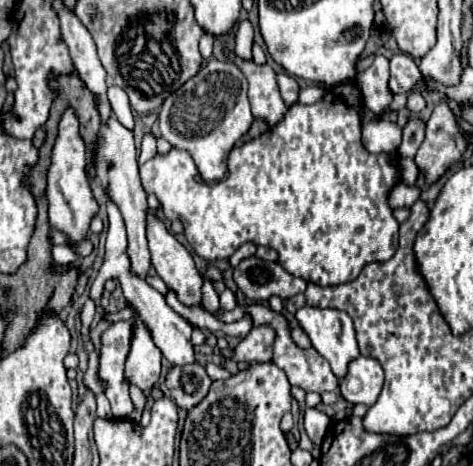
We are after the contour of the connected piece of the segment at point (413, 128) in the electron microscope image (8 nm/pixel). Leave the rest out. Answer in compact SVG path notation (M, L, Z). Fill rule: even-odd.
M412 119L404 127L404 139L402 139L402 145L398 149L400 157L414 157L422 141L424 141L424 123L418 119Z

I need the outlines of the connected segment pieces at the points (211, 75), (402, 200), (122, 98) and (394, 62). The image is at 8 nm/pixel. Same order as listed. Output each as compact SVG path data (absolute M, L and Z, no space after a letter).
M208 61L198 75L170 95L160 109L160 133L174 147L190 153L204 181L220 181L236 141L250 129L254 117L248 103L248 83L232 61Z
M400 183L390 193L390 207L392 209L410 207L410 205L414 205L414 201L418 201L418 197L420 197L420 189L418 187L410 187L406 183Z
M110 87L108 89L108 99L110 99L110 105L112 105L112 111L116 115L116 119L130 131L134 131L135 121L132 117L132 109L130 109L130 103L128 103L128 97L122 89L118 87Z
M398 53L390 59L390 91L392 93L408 93L424 81L414 59L406 53Z

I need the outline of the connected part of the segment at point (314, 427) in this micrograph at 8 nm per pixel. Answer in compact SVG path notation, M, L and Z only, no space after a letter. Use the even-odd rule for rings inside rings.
M306 407L302 425L304 425L306 435L314 441L314 445L322 445L322 439L326 435L330 423L332 423L332 419L324 411L320 411L316 407Z

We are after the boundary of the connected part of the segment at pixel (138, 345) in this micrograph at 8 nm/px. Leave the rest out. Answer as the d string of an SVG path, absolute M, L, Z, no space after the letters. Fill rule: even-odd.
M134 313L134 339L126 361L128 381L140 389L152 389L161 374L162 357L161 351L152 343L150 331Z

